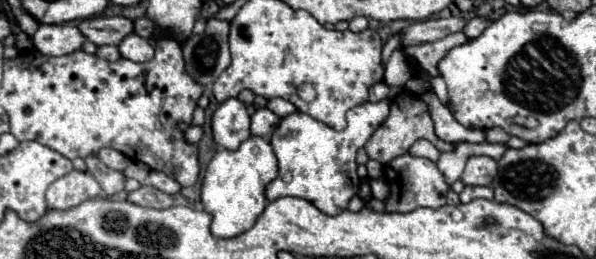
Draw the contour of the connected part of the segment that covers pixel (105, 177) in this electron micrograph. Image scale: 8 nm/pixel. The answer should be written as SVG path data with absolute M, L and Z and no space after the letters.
M90 155L86 159L86 165L88 165L90 175L100 183L100 187L106 195L114 195L124 189L124 181L126 181L124 173L112 171L110 167L104 167L104 163L100 163L100 159L96 155Z

